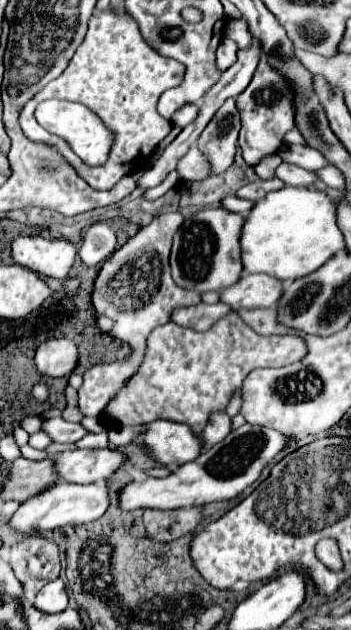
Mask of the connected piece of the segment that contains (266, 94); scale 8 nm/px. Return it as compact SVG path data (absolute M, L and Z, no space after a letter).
M261 54L257 74L253 82L247 86L245 92L237 96L237 110L241 116L241 132L239 132L239 146L243 150L243 158L249 166L255 166L263 156L277 152L283 144L283 136L295 126L293 122L293 102L289 94L289 86L281 82L281 74L273 74L265 56Z

